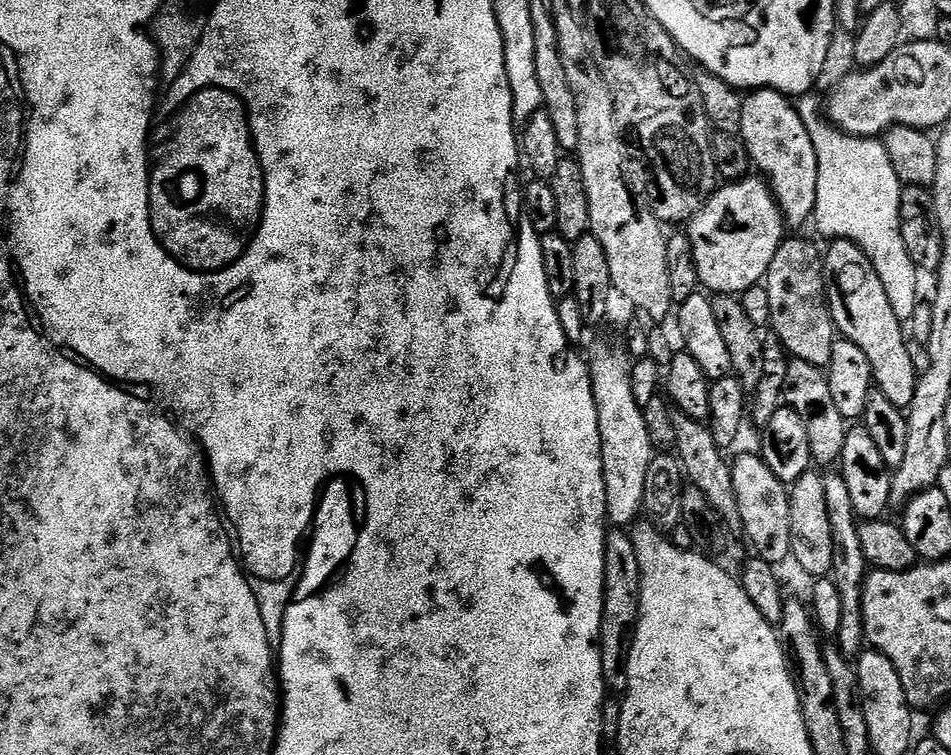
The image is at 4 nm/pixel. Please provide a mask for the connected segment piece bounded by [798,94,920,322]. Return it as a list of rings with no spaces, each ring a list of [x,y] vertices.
[[[816,94],[799,97],[798,111],[818,158],[814,225],[827,238],[853,240],[868,255],[874,270],[878,270],[878,278],[882,278],[882,286],[886,286],[886,298],[890,298],[894,314],[901,322],[908,322],[916,312],[920,284],[916,281],[918,269],[906,250],[900,229],[902,183],[885,145],[879,139],[852,136],[837,128],[825,115],[825,101]]]

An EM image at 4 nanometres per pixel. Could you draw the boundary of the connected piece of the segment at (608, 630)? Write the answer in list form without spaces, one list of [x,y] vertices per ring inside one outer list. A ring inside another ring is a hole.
[[[612,530],[606,542],[606,570],[604,571],[604,617],[600,627],[600,644],[604,654],[604,678],[617,690],[626,684],[626,657],[630,637],[640,618],[640,563],[631,535],[624,530]]]

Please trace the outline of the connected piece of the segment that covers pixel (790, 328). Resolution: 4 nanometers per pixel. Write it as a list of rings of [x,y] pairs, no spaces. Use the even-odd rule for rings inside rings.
[[[787,237],[775,252],[774,260],[768,267],[764,287],[768,296],[768,308],[774,328],[773,333],[780,339],[786,352],[793,358],[805,360],[818,369],[827,369],[834,342],[838,338],[836,325],[832,323],[832,311],[828,309],[824,256],[804,238]]]

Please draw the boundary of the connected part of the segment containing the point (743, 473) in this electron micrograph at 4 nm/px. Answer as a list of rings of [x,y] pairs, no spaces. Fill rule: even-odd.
[[[763,455],[740,456],[731,461],[731,468],[747,543],[756,547],[755,555],[759,559],[780,566],[792,552],[792,497],[789,489],[772,473]]]

